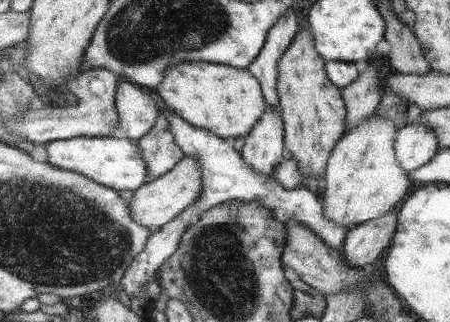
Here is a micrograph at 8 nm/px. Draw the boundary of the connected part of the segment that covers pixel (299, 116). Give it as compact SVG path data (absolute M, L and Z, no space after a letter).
M303 29L295 37L281 59L279 67L279 95L287 131L289 154L301 165L305 177L321 175L325 178L335 148L347 133L347 102L342 90L330 78L328 60L319 54L315 33Z

